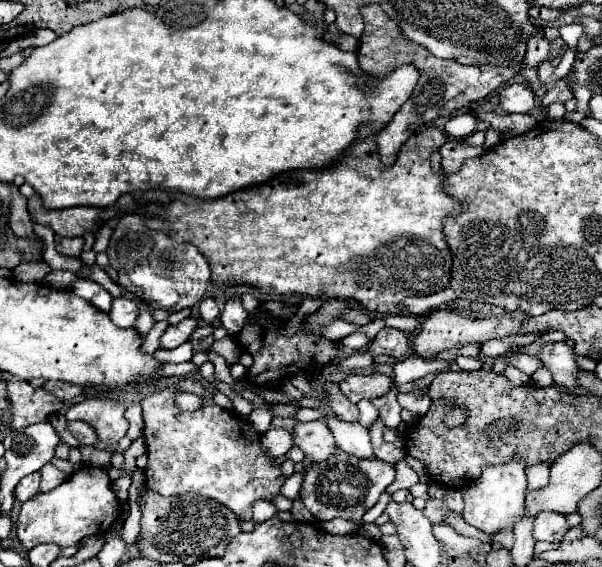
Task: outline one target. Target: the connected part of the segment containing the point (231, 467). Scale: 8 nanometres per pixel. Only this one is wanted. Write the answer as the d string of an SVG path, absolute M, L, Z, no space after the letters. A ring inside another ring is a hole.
M186 379L176 387L166 387L160 393L154 393L142 401L144 411L144 441L148 453L148 467L144 469L146 485L150 491L160 495L182 495L182 493L198 493L202 497L214 499L228 507L238 519L252 519L252 503L258 499L272 499L280 493L284 477L280 475L280 465L272 465L270 457L262 451L260 433L234 411L226 411L212 403L212 397L204 391L198 381ZM178 393L196 393L206 399L206 405L194 413L180 411L174 405L174 397Z

